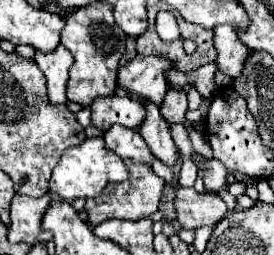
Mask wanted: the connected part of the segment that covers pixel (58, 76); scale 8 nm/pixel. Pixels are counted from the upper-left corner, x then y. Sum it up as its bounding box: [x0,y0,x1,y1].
[36,46,72,104]

